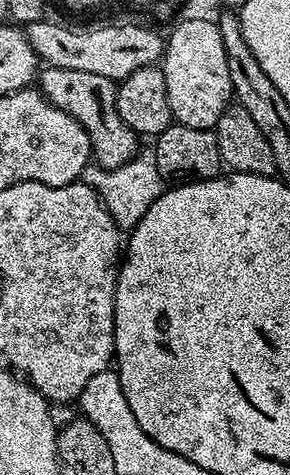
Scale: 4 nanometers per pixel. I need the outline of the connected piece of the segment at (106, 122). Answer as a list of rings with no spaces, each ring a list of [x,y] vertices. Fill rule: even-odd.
[[[49,65],[38,73],[38,89],[54,107],[66,111],[75,121],[82,123],[86,135],[90,135],[92,156],[95,164],[103,169],[116,169],[138,153],[138,134],[126,123],[116,110],[116,86],[106,75],[90,75],[90,71],[70,71]]]

